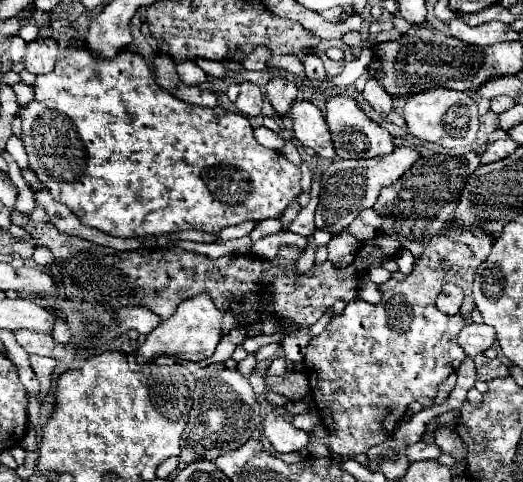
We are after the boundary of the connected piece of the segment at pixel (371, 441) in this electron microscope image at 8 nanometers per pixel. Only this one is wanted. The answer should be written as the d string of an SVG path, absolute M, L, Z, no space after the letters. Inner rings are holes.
M450 226L446 230L440 230L436 236L432 236L408 276L402 280L390 278L388 282L380 284L382 302L348 302L344 312L334 316L326 324L324 332L310 340L304 354L304 372L310 380L320 420L330 434L328 444L332 452L352 458L356 454L366 454L372 446L384 442L388 436L392 436L400 418L406 414L406 408L412 402L420 402L422 398L436 398L440 384L464 362L466 354L458 344L458 334L466 324L472 322L470 312L476 308L476 302L472 298L474 274L476 268L488 258L492 244L494 238L488 236L482 226ZM452 278L458 280L464 290L462 310L456 316L448 316L436 308L436 298L442 286L446 282L452 282Z

